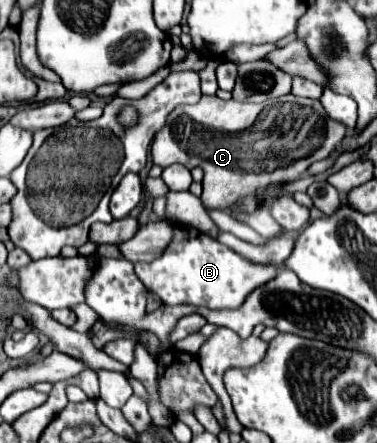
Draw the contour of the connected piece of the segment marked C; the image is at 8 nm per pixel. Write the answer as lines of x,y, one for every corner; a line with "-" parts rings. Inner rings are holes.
286,94
276,98
274,104
250,104
238,100
220,100
218,96
202,96
196,104
182,104
172,110
166,124
154,136
152,160
162,168
170,166
172,162
184,164
186,168
200,166
204,170
202,204
206,208
226,210
230,202
238,202
240,198
254,194
258,188
298,180
312,162
328,158
330,152
334,152
334,148
344,140
346,132
348,128
342,122
326,116
320,100
-
198,124
216,132
198,132

